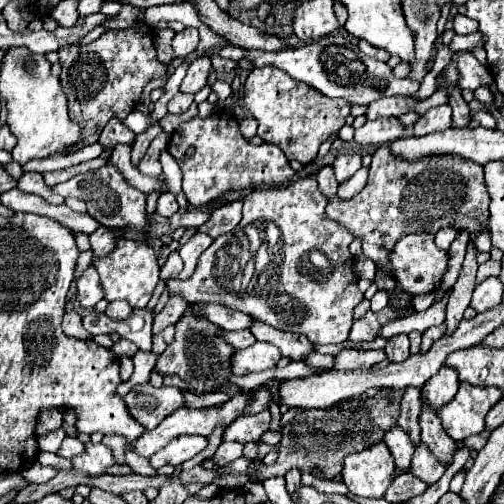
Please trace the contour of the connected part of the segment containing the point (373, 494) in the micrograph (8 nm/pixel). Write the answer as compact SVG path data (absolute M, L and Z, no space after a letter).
M384 443L352 453L342 463L342 481L356 497L380 499L392 483L394 459Z

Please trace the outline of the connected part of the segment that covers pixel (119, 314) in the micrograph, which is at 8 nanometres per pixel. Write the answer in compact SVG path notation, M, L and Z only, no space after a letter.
M112 301L106 309L106 315L110 319L126 319L132 313L132 307L126 301Z

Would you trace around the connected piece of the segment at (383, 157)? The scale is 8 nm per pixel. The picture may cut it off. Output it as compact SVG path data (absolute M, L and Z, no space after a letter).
M380 145L376 149L376 153L372 155L372 165L370 165L370 175L368 175L366 187L352 199L340 199L338 195L334 195L326 205L326 215L330 219L342 223L348 231L354 233L354 237L360 237L364 255L370 257L374 263L382 265L388 271L388 275L390 275L390 269L388 269L390 247L394 247L394 243L398 239L402 239L402 235L408 235L412 231L438 233L438 229L442 229L446 225L454 225L456 229L468 229L476 237L474 243L478 243L478 251L488 253L492 249L490 233L488 231L478 233L478 229L486 221L486 215L490 215L490 211L488 211L490 195L486 191L486 183L484 183L482 175L484 175L482 165L478 165L470 159L464 159L464 157L432 155L432 157L424 157L420 161L406 161L406 159L392 155L388 145Z

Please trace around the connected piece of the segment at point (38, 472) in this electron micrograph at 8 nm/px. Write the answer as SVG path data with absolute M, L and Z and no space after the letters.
M30 467L30 469L22 471L22 475L26 475L26 481L30 481L30 483L46 483L56 473L58 473L56 467Z

